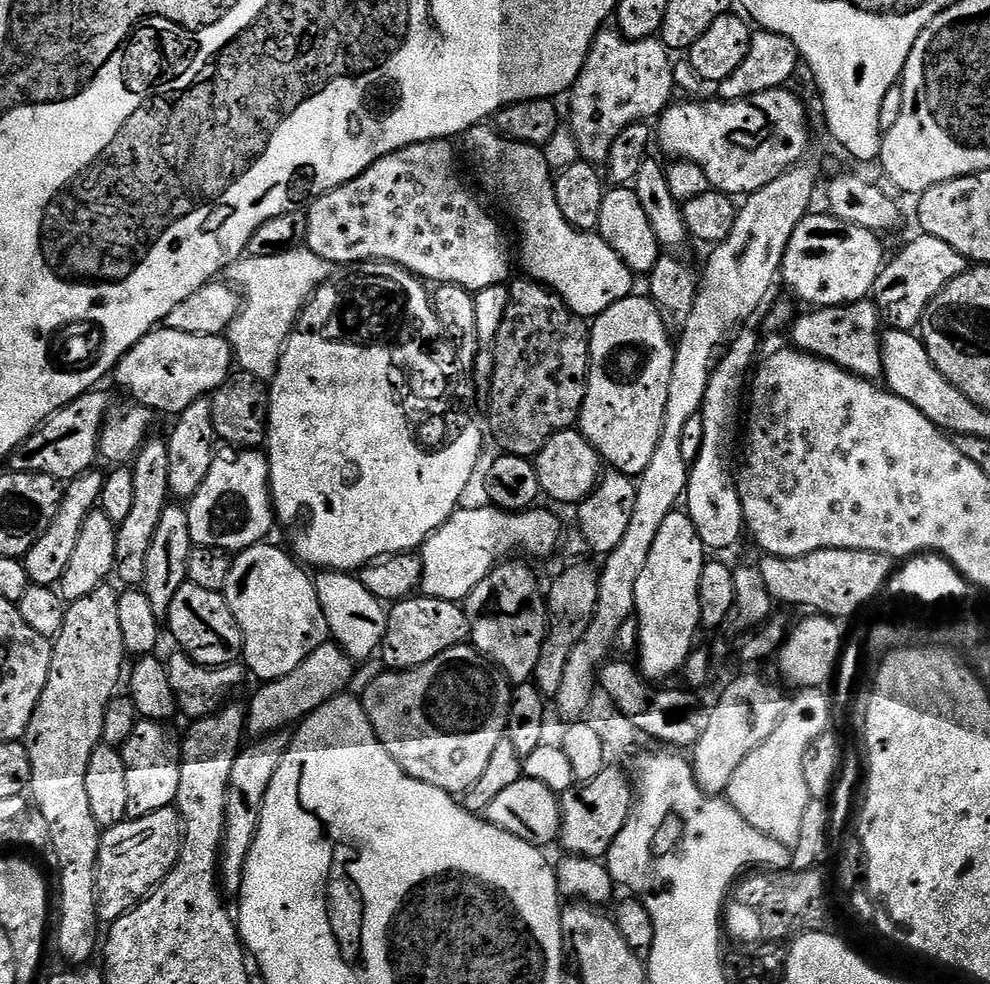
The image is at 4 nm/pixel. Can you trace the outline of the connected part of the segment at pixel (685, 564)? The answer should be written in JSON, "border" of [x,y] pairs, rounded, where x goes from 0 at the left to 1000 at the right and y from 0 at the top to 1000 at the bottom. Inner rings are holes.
{"border":[[[684,518],[669,530],[669,539],[665,539],[665,547],[661,547],[661,555],[657,558],[657,568],[644,587],[644,596],[640,596],[642,620],[640,629],[646,634],[646,657],[644,660],[644,678],[656,692],[663,693],[666,687],[679,687],[690,680],[701,666],[699,658],[703,654],[703,641],[708,641],[707,613],[705,612],[705,591],[709,587],[709,579],[713,572],[713,558],[709,547],[705,547],[705,539],[701,539],[701,530],[694,519]]]}

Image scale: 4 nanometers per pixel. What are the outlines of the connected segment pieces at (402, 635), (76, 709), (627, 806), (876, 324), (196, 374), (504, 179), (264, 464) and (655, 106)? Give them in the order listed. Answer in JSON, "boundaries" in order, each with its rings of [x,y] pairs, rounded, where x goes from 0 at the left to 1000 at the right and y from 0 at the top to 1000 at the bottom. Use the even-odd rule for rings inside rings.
{"boundaries":[[[[427,604],[401,610],[391,619],[392,635],[386,655],[387,678],[392,681],[421,679],[451,661],[474,649],[473,629],[468,617],[459,610],[443,610]]],[[[106,596],[95,600],[95,604],[87,604],[87,608],[79,608],[72,611],[68,615],[69,623],[63,632],[63,640],[55,647],[53,657],[53,672],[51,673],[51,685],[46,697],[42,701],[42,709],[38,713],[38,717],[34,722],[34,726],[28,735],[28,741],[24,743],[22,754],[28,759],[30,766],[30,783],[32,784],[32,800],[30,809],[36,812],[34,817],[35,824],[42,827],[42,831],[46,831],[46,835],[51,835],[51,852],[55,856],[55,864],[57,865],[55,874],[56,877],[61,877],[61,940],[57,943],[57,959],[61,962],[61,967],[69,976],[74,976],[74,981],[85,982],[90,979],[89,976],[93,971],[98,971],[99,955],[97,959],[97,939],[99,940],[99,908],[97,905],[97,877],[101,871],[101,852],[103,842],[100,837],[95,835],[95,827],[91,827],[91,810],[87,808],[87,778],[91,778],[91,766],[95,766],[95,762],[102,756],[101,747],[103,746],[103,734],[105,727],[109,721],[109,714],[113,712],[113,708],[118,706],[121,695],[121,682],[125,679],[125,670],[127,664],[125,662],[125,653],[123,652],[123,635],[119,632],[119,602],[118,599],[113,599],[112,596]]],[[[612,778],[604,791],[591,797],[583,796],[566,809],[566,849],[564,858],[575,870],[589,870],[592,873],[609,875],[614,869],[620,852],[632,839],[640,816],[640,797],[635,786],[626,780]]],[[[880,304],[852,309],[845,313],[824,313],[816,315],[813,321],[805,320],[800,333],[799,349],[807,357],[819,358],[854,374],[874,386],[888,387],[893,381],[893,361],[889,359],[891,326],[889,316]]],[[[165,331],[159,332],[143,342],[126,362],[118,368],[115,383],[130,398],[136,410],[144,415],[152,415],[159,421],[174,419],[181,421],[188,418],[196,409],[207,405],[228,388],[235,377],[236,363],[234,354],[226,341],[205,341],[204,339],[184,339],[184,335],[176,335]]],[[[482,128],[476,130],[471,135],[471,143],[477,149],[477,163],[481,166],[481,171],[485,174],[485,183],[494,191],[495,194],[501,195],[501,199],[507,206],[513,210],[515,218],[521,223],[521,232],[525,235],[525,256],[523,252],[523,264],[529,267],[529,272],[536,284],[541,285],[545,289],[549,289],[553,293],[557,293],[563,301],[567,301],[570,304],[570,309],[578,317],[583,317],[585,321],[591,323],[601,323],[607,321],[616,311],[620,311],[620,307],[625,305],[631,305],[633,301],[639,300],[640,293],[638,293],[638,285],[640,285],[640,277],[632,270],[632,266],[628,266],[628,262],[624,262],[624,258],[620,258],[620,254],[614,247],[611,246],[608,241],[602,236],[585,236],[580,230],[576,230],[576,226],[572,226],[572,222],[568,222],[568,213],[564,213],[564,201],[562,200],[562,185],[560,182],[560,175],[554,170],[553,163],[549,160],[548,153],[542,147],[528,146],[522,142],[514,142],[505,137],[497,128]]],[[[219,454],[218,463],[212,470],[212,482],[208,482],[208,490],[200,494],[200,502],[196,502],[194,507],[189,509],[188,519],[195,554],[204,557],[226,557],[237,563],[245,557],[268,552],[272,548],[271,540],[274,539],[275,533],[277,534],[270,462],[266,458],[253,455]]],[[[608,30],[600,39],[592,63],[576,90],[576,99],[578,98],[576,129],[583,144],[583,151],[586,153],[585,162],[603,169],[609,168],[613,164],[614,153],[620,140],[624,140],[624,136],[628,136],[628,132],[632,132],[632,128],[658,123],[658,118],[666,119],[680,105],[679,93],[681,95],[683,89],[679,74],[681,57],[671,46],[670,41],[666,39],[634,41],[626,36],[625,32],[614,32]]]]}

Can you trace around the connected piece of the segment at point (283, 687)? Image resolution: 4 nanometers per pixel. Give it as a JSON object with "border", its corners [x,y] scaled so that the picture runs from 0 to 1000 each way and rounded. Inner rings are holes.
{"border":[[[328,652],[304,673],[293,685],[262,696],[263,700],[248,715],[248,740],[256,749],[266,750],[302,737],[308,728],[321,722],[330,711],[344,706],[356,691],[358,672],[338,652]]]}

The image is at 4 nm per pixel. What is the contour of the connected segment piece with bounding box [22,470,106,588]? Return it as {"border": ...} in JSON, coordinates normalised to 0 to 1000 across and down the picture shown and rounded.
{"border":[[[94,478],[85,480],[64,493],[65,505],[55,530],[51,530],[51,539],[46,539],[46,543],[42,543],[42,547],[38,547],[38,551],[34,551],[34,555],[30,555],[30,559],[22,567],[32,593],[47,598],[60,595],[63,583],[67,583],[67,575],[71,575],[71,567],[79,555],[79,543],[83,543],[87,526],[98,519],[106,485],[104,479],[101,481],[100,478]]]}

